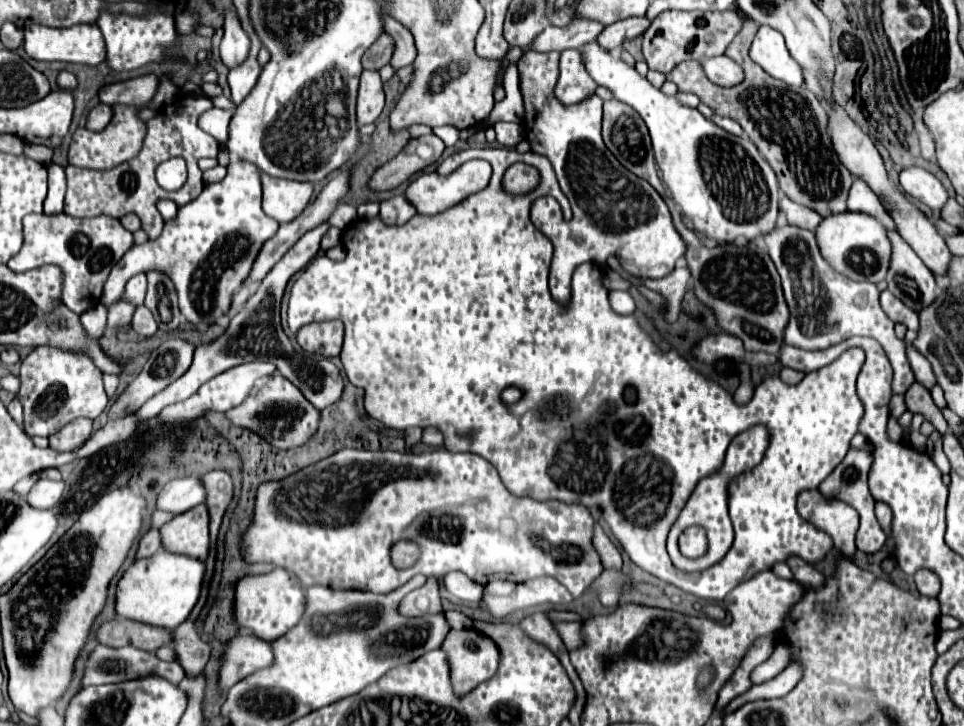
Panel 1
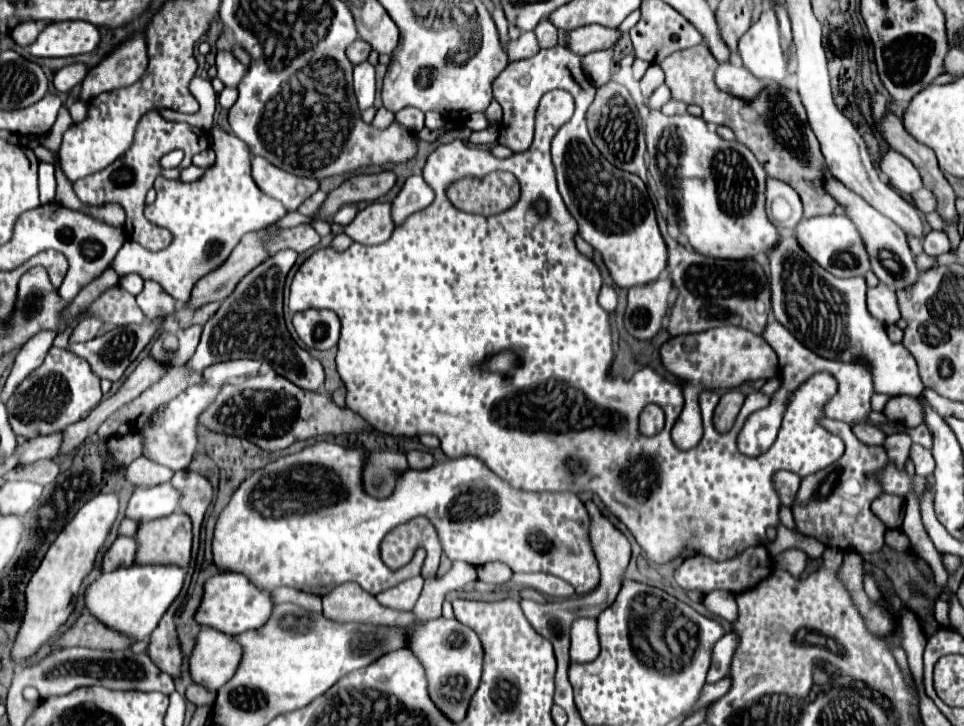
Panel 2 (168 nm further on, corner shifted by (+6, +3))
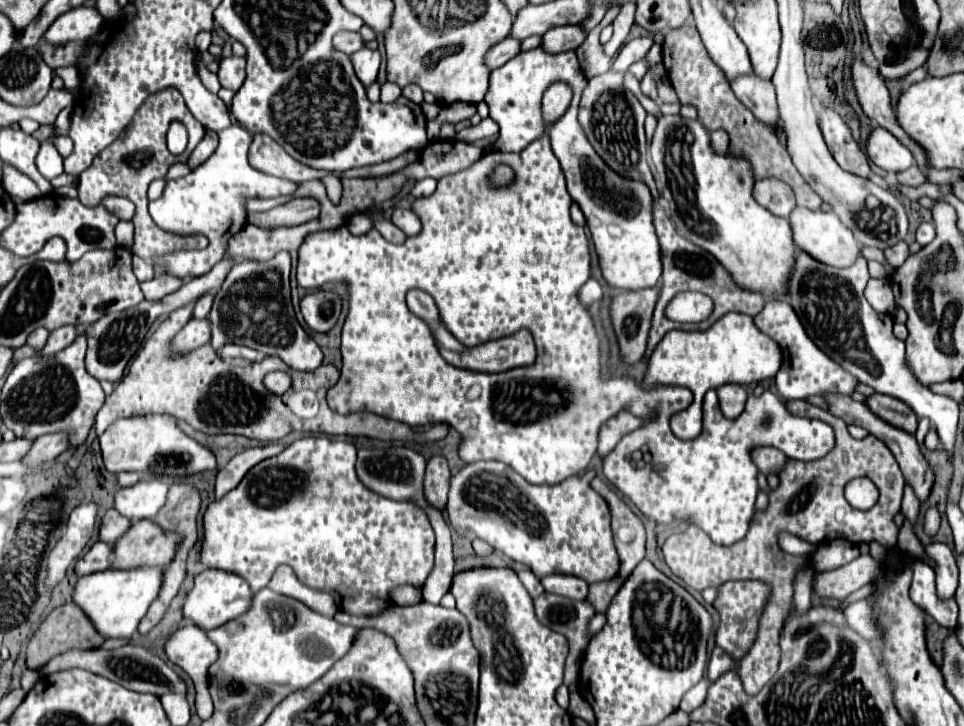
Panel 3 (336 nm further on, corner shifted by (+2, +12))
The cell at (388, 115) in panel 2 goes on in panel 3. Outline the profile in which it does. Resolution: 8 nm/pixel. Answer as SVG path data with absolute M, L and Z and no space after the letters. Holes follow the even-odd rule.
M386 82L384 86L382 86L382 94L380 94L380 102L384 102L384 104L392 104L396 98L400 98L402 96L402 90L400 90L400 86L396 86L396 84L392 84L392 82Z

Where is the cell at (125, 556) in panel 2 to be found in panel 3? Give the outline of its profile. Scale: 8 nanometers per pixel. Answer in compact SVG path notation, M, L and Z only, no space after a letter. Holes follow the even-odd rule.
M96 542L90 552L78 560L76 564L76 574L78 576L84 576L84 574L92 574L92 572L102 572L102 570L108 570L112 566L112 552L114 552L114 546L112 544L106 544L106 542Z

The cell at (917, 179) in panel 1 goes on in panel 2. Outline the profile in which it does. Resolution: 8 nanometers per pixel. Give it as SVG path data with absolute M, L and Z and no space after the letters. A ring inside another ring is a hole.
M888 149L882 155L880 169L888 177L888 183L894 189L898 189L900 193L912 195L914 191L918 191L922 187L922 179L920 179L920 173L916 171L916 167L904 155L900 155L892 149Z

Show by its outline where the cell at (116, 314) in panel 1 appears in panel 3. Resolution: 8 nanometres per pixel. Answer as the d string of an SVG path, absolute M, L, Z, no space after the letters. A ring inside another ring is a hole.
M62 326L58 330L52 330L50 338L48 338L48 344L44 346L42 354L54 354L54 352L66 348L72 340L76 340L76 336L78 336L76 326Z

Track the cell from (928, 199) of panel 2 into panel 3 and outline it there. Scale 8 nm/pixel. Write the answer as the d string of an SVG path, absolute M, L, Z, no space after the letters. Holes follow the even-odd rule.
M912 166L910 170L898 174L898 182L904 186L922 186L926 182L926 176L918 170L918 166Z

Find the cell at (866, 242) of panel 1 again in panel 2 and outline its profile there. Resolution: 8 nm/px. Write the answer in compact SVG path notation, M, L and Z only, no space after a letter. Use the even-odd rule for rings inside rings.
M826 215L826 217L810 217L802 219L796 229L794 237L800 243L800 247L826 271L830 271L836 277L856 277L866 275L870 269L868 253L864 251L864 243L860 243L860 235L856 227L852 227L852 221L844 215Z

